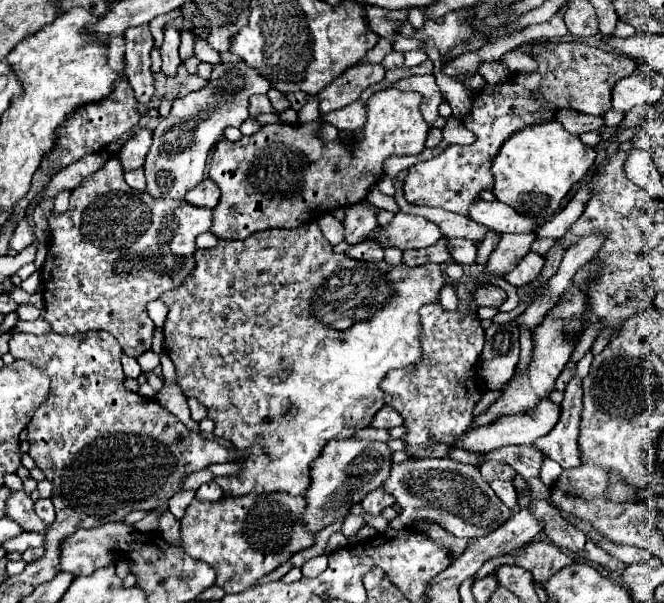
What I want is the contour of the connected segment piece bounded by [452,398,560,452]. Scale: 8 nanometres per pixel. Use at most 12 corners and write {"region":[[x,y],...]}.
{"region":[[542,398],[466,430],[452,448],[470,452],[532,444],[556,426],[560,406]]}

